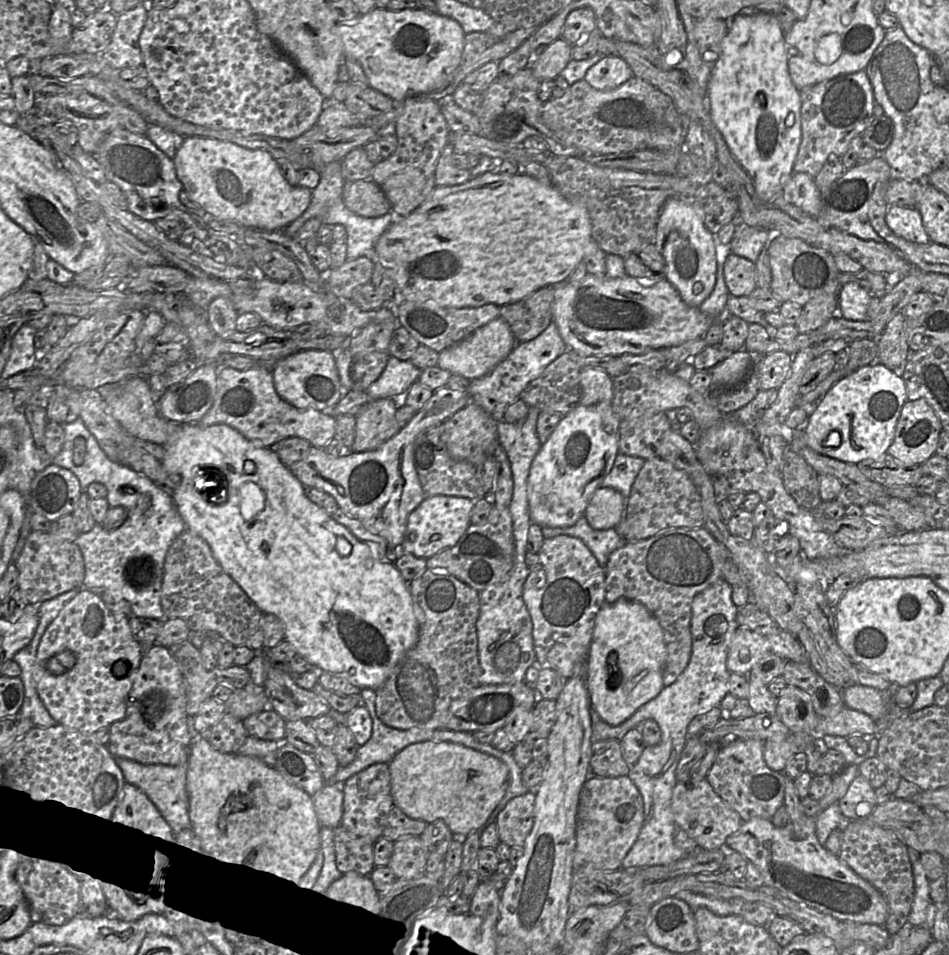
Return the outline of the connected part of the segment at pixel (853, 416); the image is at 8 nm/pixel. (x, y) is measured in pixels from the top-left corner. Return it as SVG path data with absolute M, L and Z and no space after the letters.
M879 362L859 368L836 383L808 418L806 445L816 453L846 463L877 461L895 436L901 410L907 401L903 378Z

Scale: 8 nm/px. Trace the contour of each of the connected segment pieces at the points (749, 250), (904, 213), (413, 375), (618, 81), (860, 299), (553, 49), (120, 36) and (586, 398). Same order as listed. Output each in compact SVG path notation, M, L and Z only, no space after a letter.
M740 221L729 243L730 252L755 262L768 238L768 230L754 228Z
M888 206L885 219L888 227L897 236L917 244L930 242L921 214L915 207Z
M390 356L379 378L366 390L373 399L402 398L417 381L421 370L410 360L400 360Z
M605 55L587 70L584 80L597 90L610 91L624 84L633 76L633 72L625 60L619 56Z
M847 282L841 286L838 306L843 318L851 321L866 320L869 302L870 294L857 282Z
M558 38L546 45L545 50L530 68L539 80L555 79L567 66L571 57L572 45L563 38Z
M148 4L121 13L111 42L102 56L115 69L136 68L143 65L139 38L148 18Z
M586 367L580 371L580 404L591 406L601 402L612 403L613 378L603 369Z

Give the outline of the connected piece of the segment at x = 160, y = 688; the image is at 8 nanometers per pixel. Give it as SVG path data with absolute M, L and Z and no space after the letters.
M154 645L142 656L127 700L125 716L109 727L110 753L143 765L177 766L187 763L191 736L188 726L186 682L168 648Z

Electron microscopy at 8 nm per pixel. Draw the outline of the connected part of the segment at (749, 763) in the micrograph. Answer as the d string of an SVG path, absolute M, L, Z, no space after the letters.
M755 739L729 740L722 744L714 764L709 770L706 779L714 791L733 809L743 821L752 818L772 819L779 807L784 805L785 772L777 772L769 768L763 756L764 742Z

